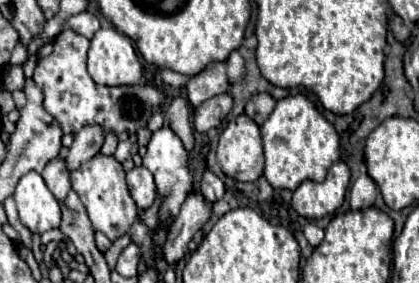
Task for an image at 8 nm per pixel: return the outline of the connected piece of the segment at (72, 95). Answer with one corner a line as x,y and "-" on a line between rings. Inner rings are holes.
63,29
55,43
53,43
53,53
49,57
39,59
33,81
43,89
45,93
45,109
51,113
63,133
77,133
83,125
89,123
99,123
103,125
105,133
123,133
131,131
135,133
139,127
147,125
151,115
153,115
153,105
163,103
163,91
153,85
125,85
125,87
107,87
107,85
97,85
91,75
87,73
87,49
89,49
89,39
75,33
73,29

